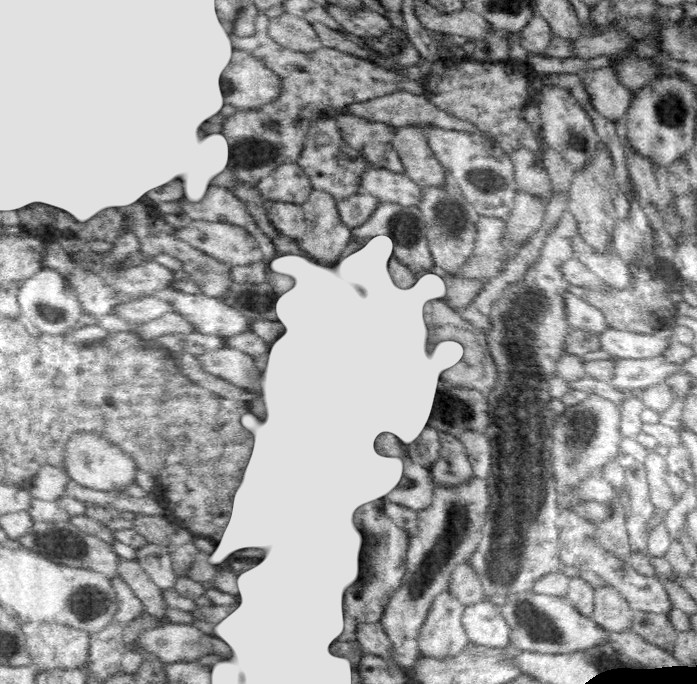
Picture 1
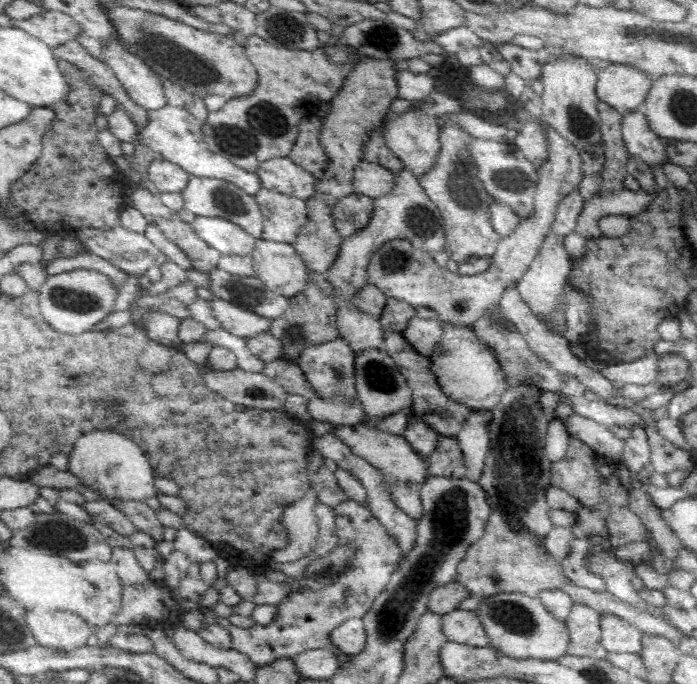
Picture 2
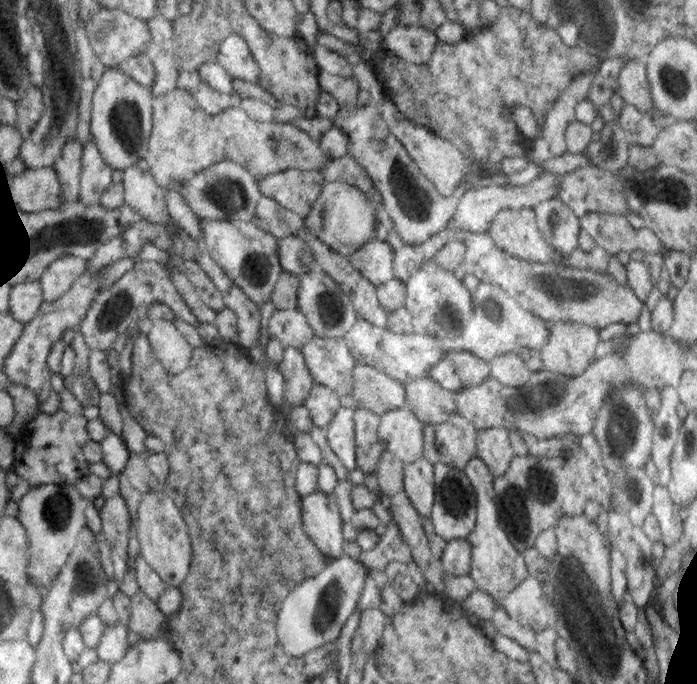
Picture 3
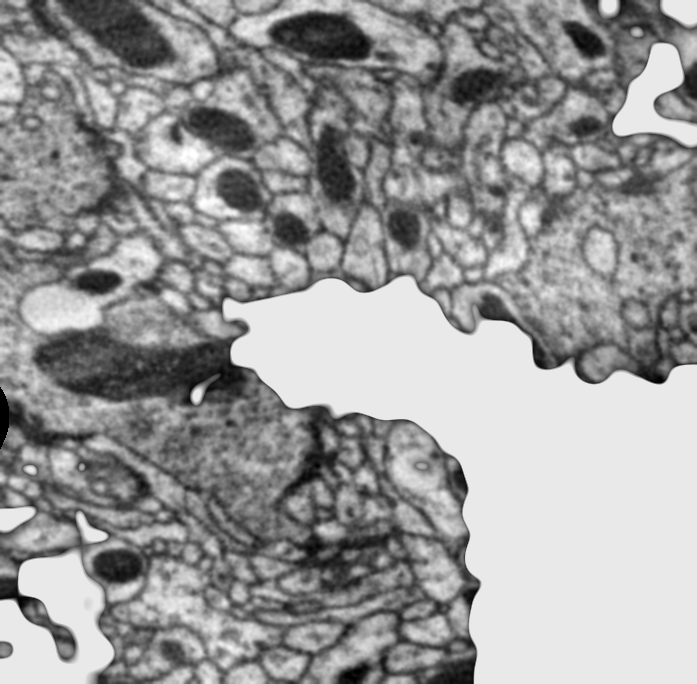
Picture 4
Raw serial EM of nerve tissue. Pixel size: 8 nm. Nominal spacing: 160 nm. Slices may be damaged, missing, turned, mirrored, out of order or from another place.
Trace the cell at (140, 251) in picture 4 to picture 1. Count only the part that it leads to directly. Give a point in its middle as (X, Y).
(52, 305)

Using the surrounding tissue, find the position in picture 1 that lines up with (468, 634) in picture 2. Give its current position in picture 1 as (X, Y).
(474, 631)

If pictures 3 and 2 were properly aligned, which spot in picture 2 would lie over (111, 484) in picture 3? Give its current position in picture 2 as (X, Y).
(148, 532)

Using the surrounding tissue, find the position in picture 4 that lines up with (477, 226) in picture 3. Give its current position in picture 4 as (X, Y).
(487, 240)

